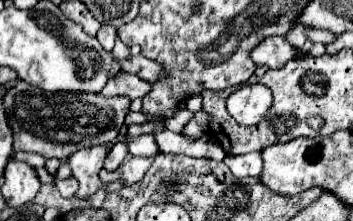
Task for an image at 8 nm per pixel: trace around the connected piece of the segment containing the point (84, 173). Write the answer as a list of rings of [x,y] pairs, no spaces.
[[[99,144],[91,148],[81,148],[67,158],[67,164],[73,170],[73,176],[79,180],[79,190],[77,190],[79,198],[87,198],[89,194],[101,188],[99,170],[103,168],[107,154],[109,154],[109,146]]]

